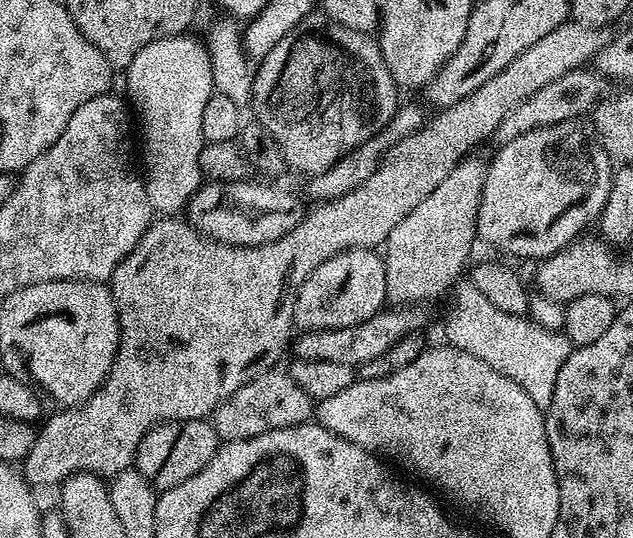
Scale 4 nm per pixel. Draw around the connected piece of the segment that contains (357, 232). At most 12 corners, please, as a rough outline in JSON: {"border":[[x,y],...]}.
{"border":[[574,20],[269,244],[152,221],[109,279],[119,347],[28,486],[114,476],[293,338],[299,286],[382,247],[521,100],[612,37]]}

